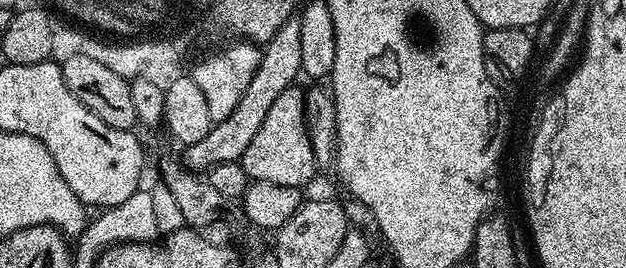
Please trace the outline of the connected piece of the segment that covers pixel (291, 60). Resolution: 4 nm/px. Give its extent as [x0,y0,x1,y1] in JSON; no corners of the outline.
[184,17,302,172]

